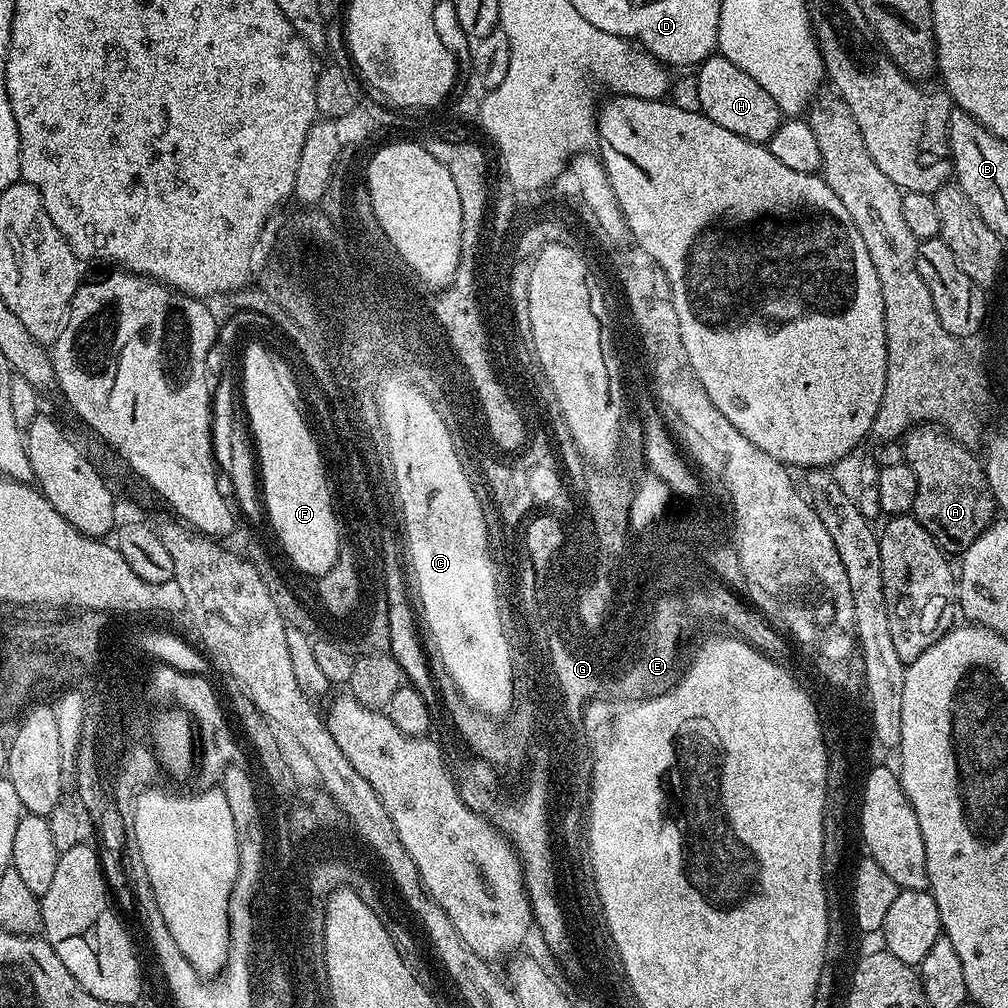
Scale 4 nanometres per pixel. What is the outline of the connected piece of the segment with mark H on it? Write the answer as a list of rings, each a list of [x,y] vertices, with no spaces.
[[[713,54],[699,65],[698,74],[695,73],[696,89],[698,90],[698,102],[700,111],[710,122],[718,122],[725,130],[730,130],[730,134],[738,134],[738,138],[749,140],[755,144],[767,145],[768,140],[778,130],[782,122],[780,107],[746,74],[746,70],[738,70],[734,62],[730,62],[726,57]]]

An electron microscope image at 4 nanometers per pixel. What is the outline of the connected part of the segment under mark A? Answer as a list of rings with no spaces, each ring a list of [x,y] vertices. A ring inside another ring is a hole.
[[[936,426],[909,428],[902,437],[902,445],[904,463],[910,466],[910,470],[914,470],[914,478],[918,478],[918,494],[914,498],[911,515],[931,534],[937,547],[948,554],[963,554],[974,542],[974,538],[988,529],[998,512],[983,463],[967,445],[961,444],[953,436],[949,436],[947,431]]]

